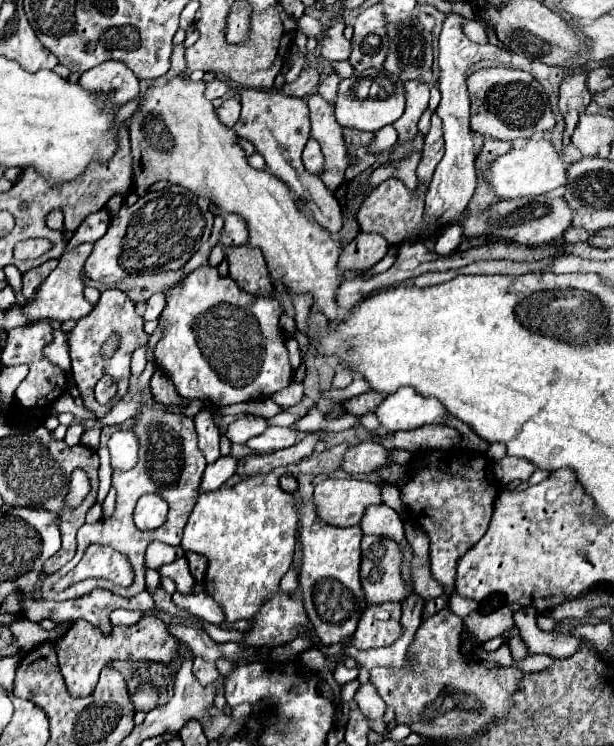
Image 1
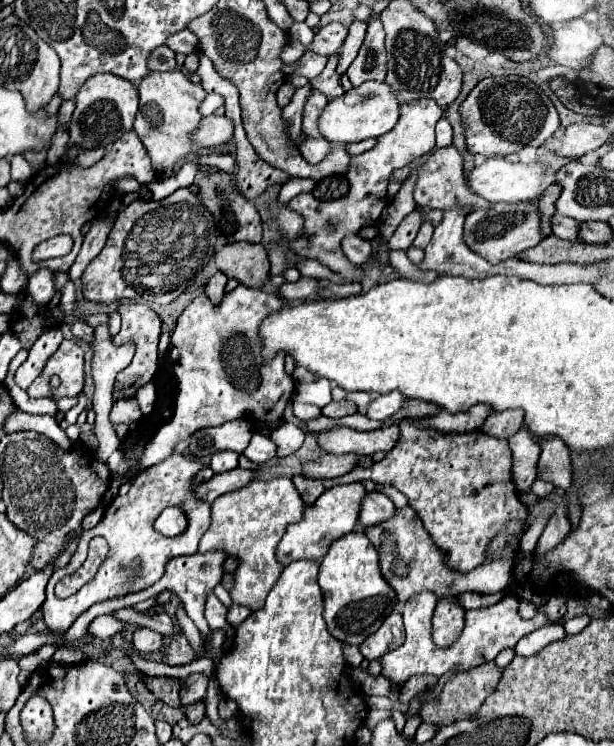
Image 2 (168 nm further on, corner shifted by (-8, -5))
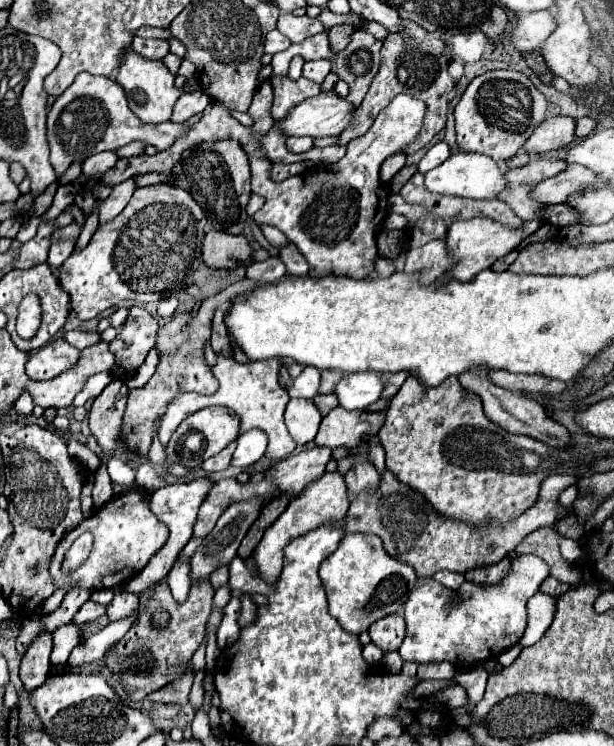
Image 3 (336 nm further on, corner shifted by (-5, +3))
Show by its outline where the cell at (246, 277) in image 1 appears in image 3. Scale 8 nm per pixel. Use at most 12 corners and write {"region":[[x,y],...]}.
{"region":[[208,231],[202,261],[212,269],[252,263],[242,235]]}

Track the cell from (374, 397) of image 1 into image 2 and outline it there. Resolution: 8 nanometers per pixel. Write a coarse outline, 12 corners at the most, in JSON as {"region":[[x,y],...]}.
{"region":[[353,401],[329,403],[321,409],[325,417],[345,417],[357,413]]}

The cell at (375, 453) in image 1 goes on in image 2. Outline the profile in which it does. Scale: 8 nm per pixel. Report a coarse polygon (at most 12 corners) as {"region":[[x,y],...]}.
{"region":[[357,453],[323,455],[307,463],[311,479],[341,477],[357,467]]}

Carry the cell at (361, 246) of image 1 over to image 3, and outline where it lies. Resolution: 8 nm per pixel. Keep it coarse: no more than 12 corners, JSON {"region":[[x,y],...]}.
{"region":[[236,281],[158,333],[158,365],[132,389],[120,443],[146,457],[154,425],[184,391],[212,395],[210,317],[258,283]]}

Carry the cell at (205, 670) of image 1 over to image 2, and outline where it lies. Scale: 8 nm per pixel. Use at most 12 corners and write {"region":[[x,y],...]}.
{"region":[[203,673],[187,677],[187,693],[181,705],[201,701],[207,691]]}

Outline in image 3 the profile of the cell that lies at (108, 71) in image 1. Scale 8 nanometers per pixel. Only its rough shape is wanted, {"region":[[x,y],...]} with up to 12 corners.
{"region":[[80,73],[48,111],[50,163],[142,141],[158,151],[182,123],[142,125],[124,89]]}

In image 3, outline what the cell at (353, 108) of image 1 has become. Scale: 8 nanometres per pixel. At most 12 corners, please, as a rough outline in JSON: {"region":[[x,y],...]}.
{"region":[[328,91],[292,107],[284,137],[336,137],[350,103]]}

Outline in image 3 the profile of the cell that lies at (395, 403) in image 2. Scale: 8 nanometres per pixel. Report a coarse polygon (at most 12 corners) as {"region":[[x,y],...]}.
{"region":[[346,373],[334,389],[340,407],[366,409],[382,395],[378,373]]}

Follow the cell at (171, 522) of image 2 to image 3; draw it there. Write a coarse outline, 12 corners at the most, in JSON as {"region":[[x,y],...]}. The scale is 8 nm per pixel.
{"region":[[208,479],[150,491],[148,507],[170,537],[126,589],[162,581],[192,537]]}

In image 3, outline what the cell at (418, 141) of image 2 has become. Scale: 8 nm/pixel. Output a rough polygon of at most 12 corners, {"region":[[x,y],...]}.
{"region":[[264,81],[244,145],[254,221],[310,275],[374,273],[388,215],[380,165],[420,133],[424,101],[394,97],[322,171],[270,179]]}

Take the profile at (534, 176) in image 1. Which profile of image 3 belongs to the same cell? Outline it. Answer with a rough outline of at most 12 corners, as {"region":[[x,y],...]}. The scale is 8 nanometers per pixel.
{"region":[[460,151],[424,173],[432,193],[494,199],[506,179],[494,159]]}

